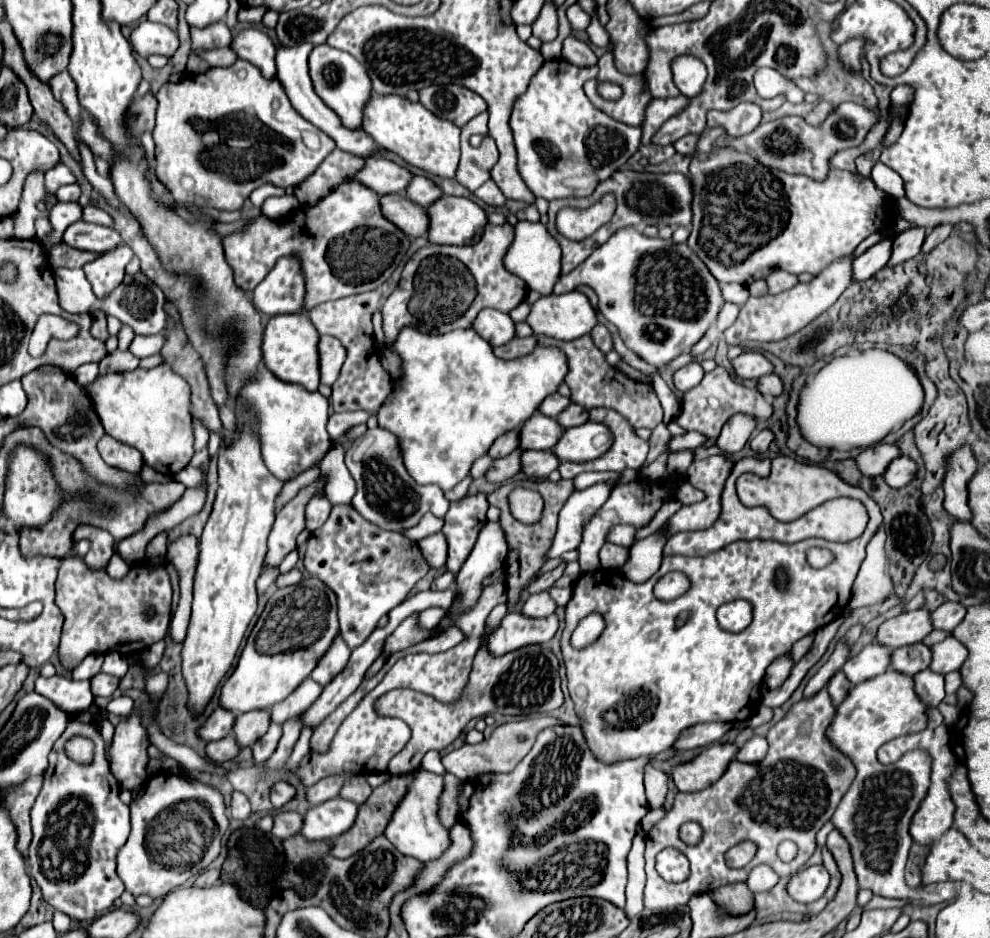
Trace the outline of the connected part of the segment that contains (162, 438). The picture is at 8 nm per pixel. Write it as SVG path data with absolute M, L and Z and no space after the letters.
M168 364L152 370L110 372L84 386L102 428L114 440L136 448L144 464L166 476L176 476L194 456L194 428L190 416L190 386Z

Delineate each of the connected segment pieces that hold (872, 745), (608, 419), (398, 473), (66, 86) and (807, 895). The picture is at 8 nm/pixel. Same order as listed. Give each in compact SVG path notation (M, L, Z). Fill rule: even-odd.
M886 670L884 674L850 688L850 696L838 706L834 724L828 730L832 744L850 756L858 770L850 790L844 794L838 810L832 816L832 824L850 842L858 884L860 888L868 888L878 896L906 898L912 906L938 904L972 892L972 888L962 882L940 882L940 888L924 890L908 888L904 882L904 866L912 846L908 826L912 814L926 796L930 776L922 776L922 792L912 792L920 780L918 776L912 776L916 764L896 762L892 766L882 766L876 760L876 750L892 738L924 730L928 726L928 714L930 706L918 698L914 690L914 678L902 676L902 672Z
M592 408L590 410L590 420L594 422L604 422L606 426L610 426L610 430L614 432L614 444L612 448L600 456L598 460L592 462L562 462L558 472L562 474L562 478L576 478L580 472L586 470L614 470L614 472L622 472L626 468L642 468L642 464L646 462L646 452L648 452L648 444L646 440L642 440L634 428L630 428L630 422L610 410L610 408Z
M386 428L366 430L364 436L356 438L346 450L346 468L356 480L356 494L352 498L352 506L372 524L400 532L402 528L410 528L420 522L420 518L432 512L438 518L444 518L448 512L448 500L444 498L438 486L420 486L406 472L402 450L398 438Z
M66 70L58 72L56 76L50 78L48 82L52 86L52 94L56 100L60 100L68 112L68 116L74 120L74 124L80 120L82 116L82 106L78 104L78 90L74 88L74 80L68 76Z
M810 866L788 882L788 894L798 902L814 902L818 900L830 884L830 874L824 866Z

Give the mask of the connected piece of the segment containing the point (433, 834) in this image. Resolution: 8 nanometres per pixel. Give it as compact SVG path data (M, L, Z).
M416 770L414 782L404 796L402 804L398 804L384 836L404 854L404 856L414 856L420 862L430 862L440 858L452 844L450 840L450 828L446 828L440 818L438 818L438 802L444 792L444 778L430 774L426 770Z

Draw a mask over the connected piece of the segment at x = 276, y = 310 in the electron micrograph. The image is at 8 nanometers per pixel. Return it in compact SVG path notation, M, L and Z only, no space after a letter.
M282 256L268 276L256 286L254 300L256 308L266 316L304 312L304 276L302 262L298 256Z

